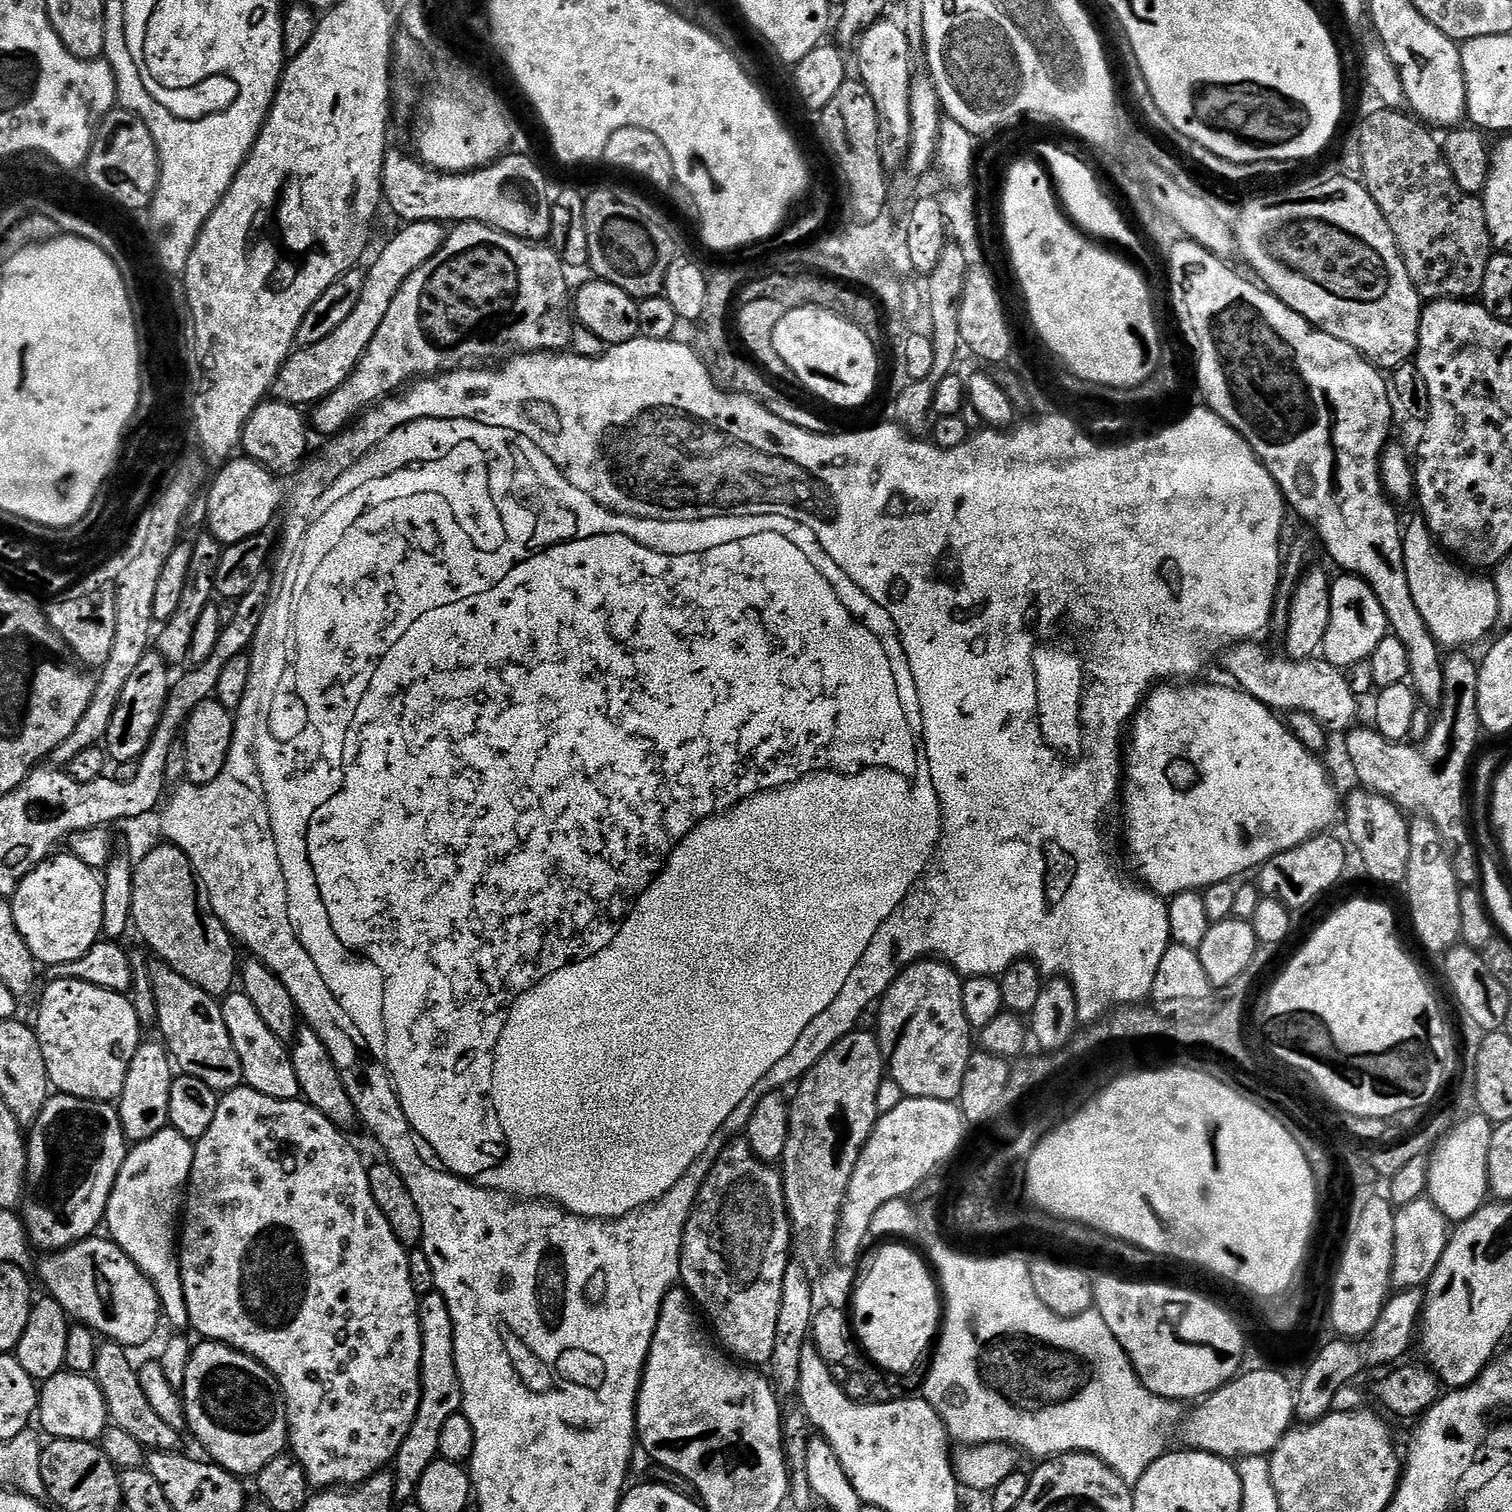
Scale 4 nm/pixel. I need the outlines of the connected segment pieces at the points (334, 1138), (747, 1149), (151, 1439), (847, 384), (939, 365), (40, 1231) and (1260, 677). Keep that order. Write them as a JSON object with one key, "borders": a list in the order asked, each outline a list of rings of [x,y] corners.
{"borders":[[[[247,1086],[223,1093],[210,1130],[194,1144],[196,1153],[182,1205],[182,1227],[178,1232],[182,1290],[186,1290],[191,1331],[213,1344],[226,1344],[272,1371],[288,1404],[290,1451],[298,1458],[309,1485],[316,1490],[355,1486],[374,1473],[385,1471],[395,1461],[398,1446],[402,1446],[414,1422],[420,1401],[420,1309],[410,1282],[409,1249],[398,1242],[394,1230],[390,1230],[390,1222],[386,1222],[386,1214],[378,1210],[378,1202],[374,1202],[374,1194],[370,1194],[366,1163],[344,1136],[347,1135],[341,1129],[303,1099],[266,1098],[266,1094],[258,1094],[258,1090]]],[[[736,1138],[726,1143],[706,1174],[684,1227],[680,1280],[693,1301],[704,1307],[703,1315],[712,1319],[716,1327],[715,1339],[745,1365],[761,1366],[771,1361],[774,1334],[778,1332],[778,1310],[782,1304],[782,1278],[790,1262],[788,1251],[794,1245],[793,1236],[779,1171],[769,1161],[758,1159],[747,1139]]],[[[108,1340],[100,1344],[98,1357],[95,1358],[95,1370],[92,1376],[103,1392],[109,1421],[115,1427],[126,1431],[126,1434],[133,1435],[146,1450],[177,1451],[181,1447],[182,1434],[174,1430],[172,1426],[167,1425],[151,1409],[150,1402],[147,1401],[146,1394],[143,1393],[139,1371],[127,1355],[129,1356],[129,1353],[123,1345]]],[[[821,308],[787,309],[782,322],[774,326],[774,350],[778,350],[778,358],[786,362],[797,381],[800,379],[818,399],[836,408],[860,408],[875,394],[876,379],[880,376],[880,360],[872,344],[875,344],[873,337],[857,321]]],[[[947,243],[934,270],[929,273],[927,280],[928,288],[925,287],[926,312],[930,314],[930,335],[934,346],[934,363],[930,374],[920,380],[909,381],[894,402],[895,423],[899,424],[906,432],[914,436],[923,435],[929,427],[932,418],[932,402],[934,390],[942,378],[951,375],[954,371],[954,364],[960,343],[960,298],[964,292],[965,278],[970,265],[966,262],[964,254],[959,245]]],[[[63,1094],[49,1095],[46,1106],[30,1125],[26,1136],[28,1146],[28,1175],[26,1195],[22,1200],[22,1219],[29,1241],[47,1254],[69,1248],[80,1240],[86,1240],[105,1223],[104,1215],[114,1190],[114,1182],[122,1170],[122,1162],[130,1151],[129,1141],[124,1139],[120,1113],[111,1103],[103,1100],[83,1100]]],[[[1236,642],[1224,656],[1224,668],[1233,676],[1235,687],[1242,692],[1247,692],[1258,702],[1262,702],[1267,708],[1280,714],[1301,712],[1310,714],[1329,733],[1347,733],[1348,729],[1357,727],[1356,715],[1360,712],[1361,701],[1350,691],[1350,685],[1346,683],[1344,672],[1335,668],[1328,660],[1313,658],[1310,660],[1290,660],[1283,655],[1267,656],[1256,642]]]]}

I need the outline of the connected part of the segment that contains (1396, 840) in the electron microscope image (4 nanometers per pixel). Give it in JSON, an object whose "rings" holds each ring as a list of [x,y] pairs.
{"rings":[[[1355,790],[1356,792],[1352,792],[1349,796],[1346,796],[1346,803],[1342,808],[1342,816],[1343,819],[1348,819],[1348,836],[1347,839],[1350,841],[1352,839],[1351,847],[1354,849],[1356,847],[1356,852],[1360,855],[1360,860],[1364,863],[1364,868],[1368,871],[1368,876],[1372,880],[1377,880],[1380,884],[1400,884],[1403,885],[1405,881],[1408,879],[1408,863],[1410,862],[1410,830],[1408,829],[1408,825],[1410,823],[1409,817],[1405,815],[1405,813],[1401,812],[1400,807],[1397,806],[1394,802],[1390,802],[1384,796],[1379,796],[1376,792],[1370,792],[1367,790]]]}

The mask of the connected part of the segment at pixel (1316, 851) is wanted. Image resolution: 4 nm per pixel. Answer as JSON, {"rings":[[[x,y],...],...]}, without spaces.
{"rings":[[[1333,834],[1312,836],[1306,842],[1270,858],[1259,869],[1258,887],[1261,897],[1280,900],[1289,910],[1304,908],[1312,904],[1323,892],[1328,892],[1344,876],[1344,867],[1348,864],[1348,852],[1345,841]]]}

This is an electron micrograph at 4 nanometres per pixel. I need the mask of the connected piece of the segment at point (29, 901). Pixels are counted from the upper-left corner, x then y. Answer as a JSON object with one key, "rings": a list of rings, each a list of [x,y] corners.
{"rings":[[[53,854],[34,870],[30,870],[30,874],[22,878],[16,893],[10,898],[14,922],[18,922],[18,934],[22,934],[26,946],[30,946],[34,959],[44,966],[70,963],[82,958],[101,939],[104,931],[102,926],[104,886],[97,869],[86,866],[86,862],[82,862],[77,856],[60,855]]]}

